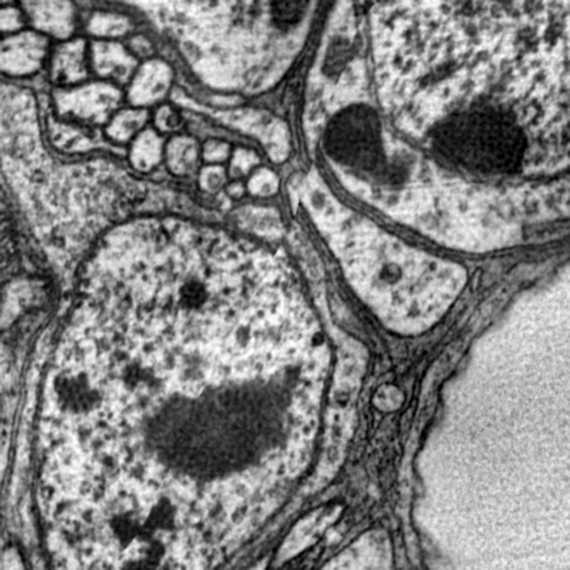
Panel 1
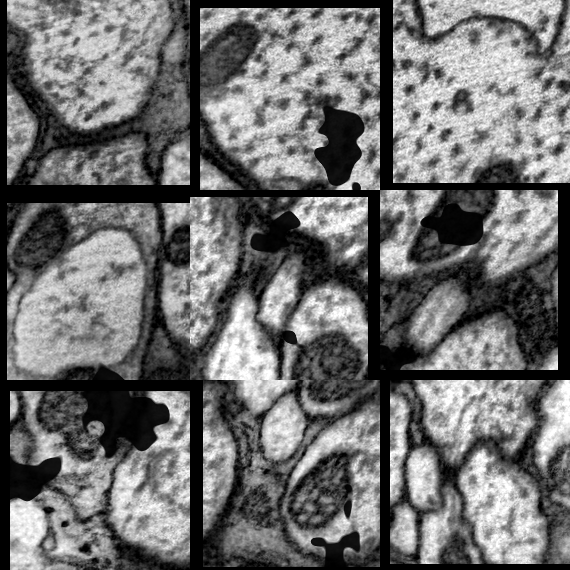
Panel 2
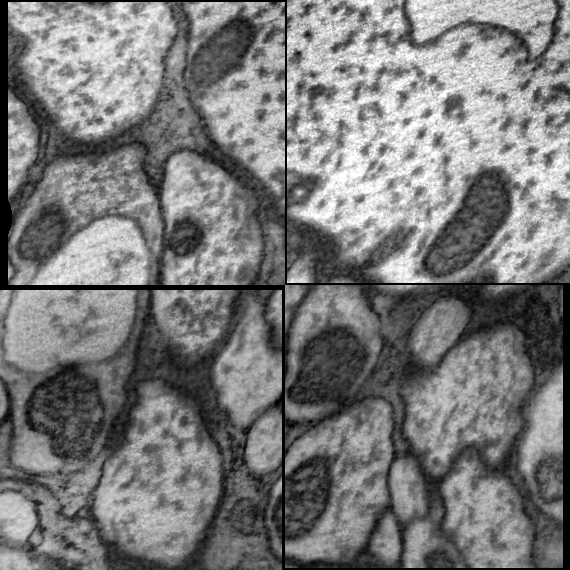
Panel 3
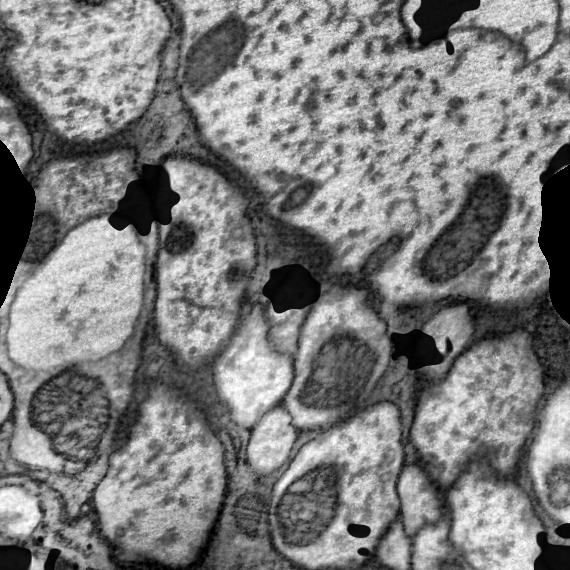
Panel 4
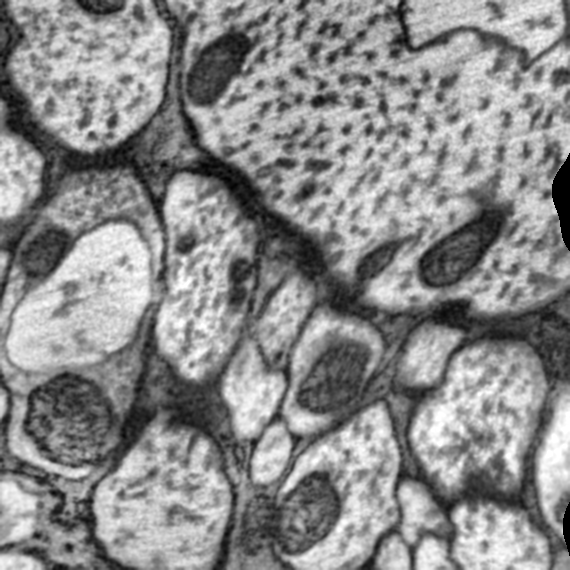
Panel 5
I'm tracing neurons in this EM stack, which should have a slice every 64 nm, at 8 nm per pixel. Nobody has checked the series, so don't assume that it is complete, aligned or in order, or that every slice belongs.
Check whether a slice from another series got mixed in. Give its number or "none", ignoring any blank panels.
1

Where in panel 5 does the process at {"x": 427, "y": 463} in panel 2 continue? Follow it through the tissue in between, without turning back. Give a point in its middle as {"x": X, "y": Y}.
{"x": 421, "y": 511}

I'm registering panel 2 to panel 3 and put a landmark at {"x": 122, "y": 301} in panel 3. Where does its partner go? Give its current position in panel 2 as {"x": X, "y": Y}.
{"x": 132, "y": 308}

